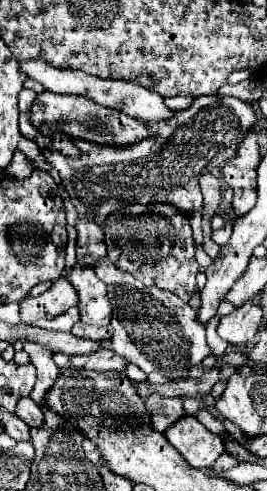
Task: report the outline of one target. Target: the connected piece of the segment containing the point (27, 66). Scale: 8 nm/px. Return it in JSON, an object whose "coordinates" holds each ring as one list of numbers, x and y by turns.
{"coordinates":[[28,59,28,61,20,61,18,65,20,65,20,71,28,79,40,81,46,91,60,93,60,95,82,95,104,107,122,107,126,115,130,115,134,119,142,119,142,121,160,121,164,117,172,117,172,111,162,103,162,97,158,93,152,93,150,89,144,89,136,83,106,81,106,79,98,79,98,77,88,75,78,69,58,69,44,59]]}

